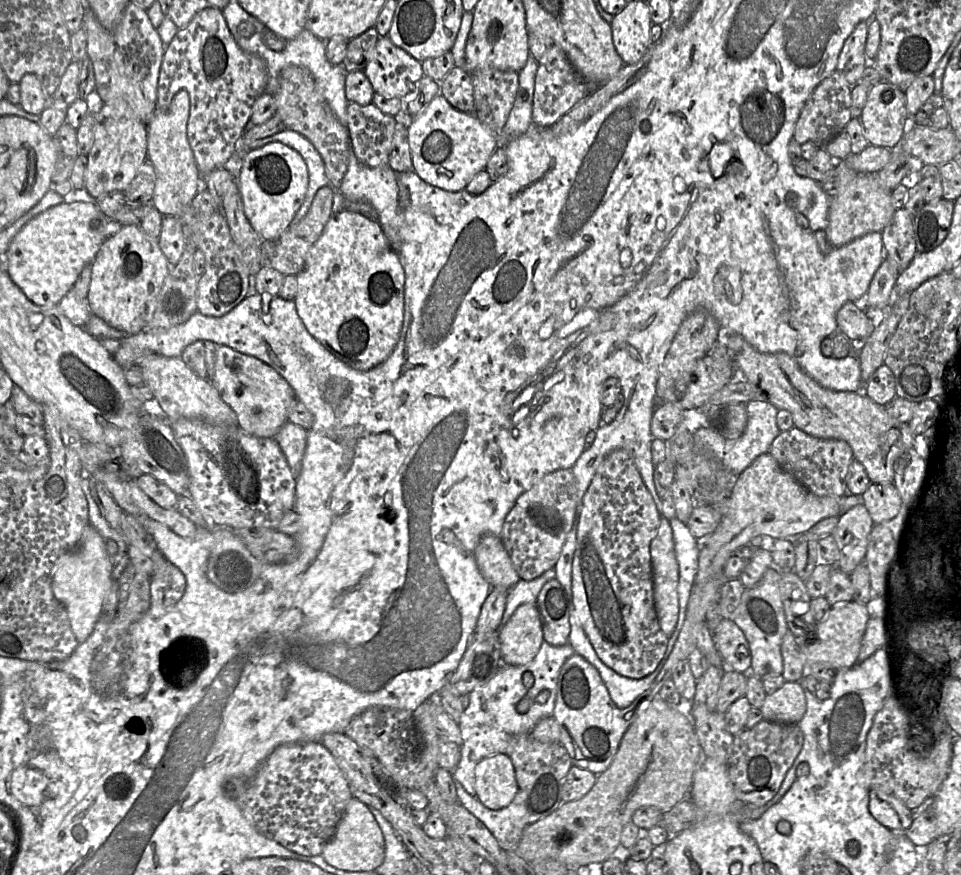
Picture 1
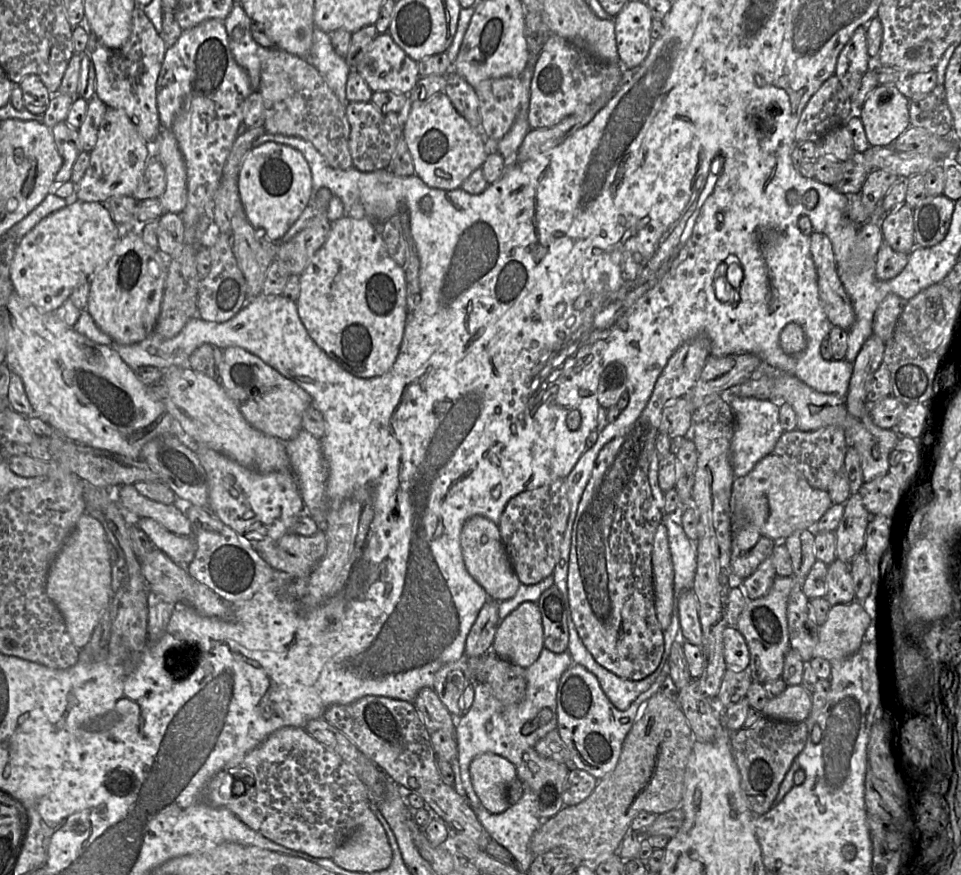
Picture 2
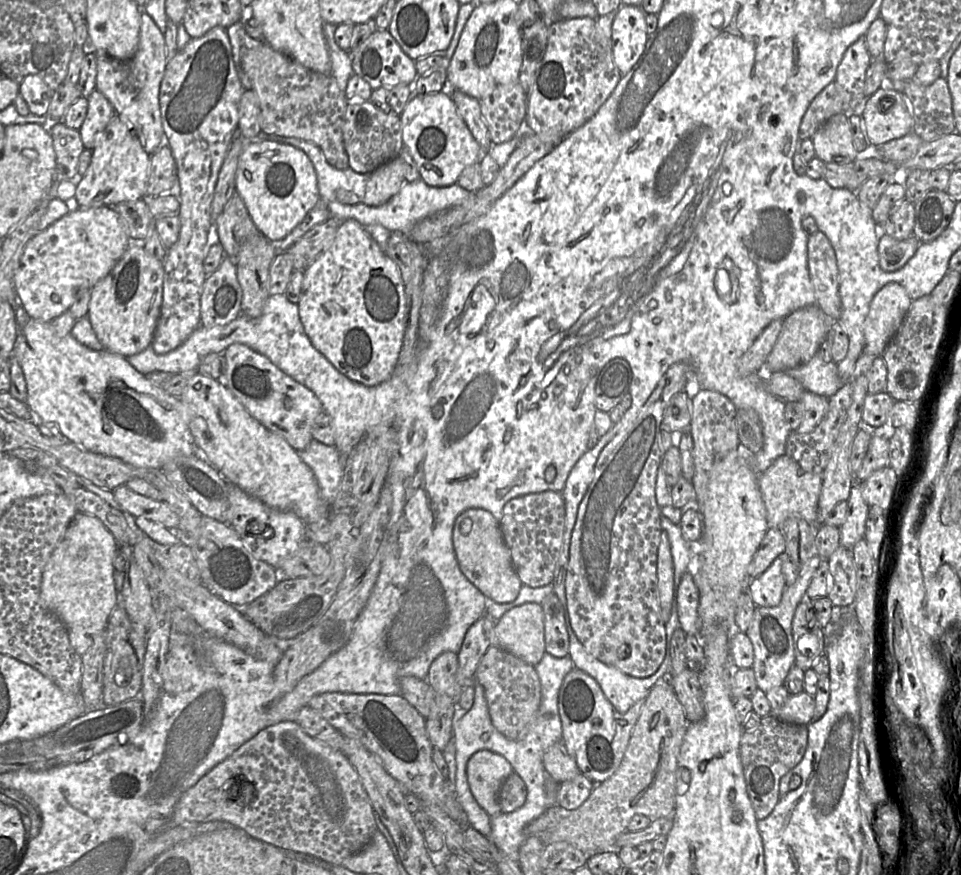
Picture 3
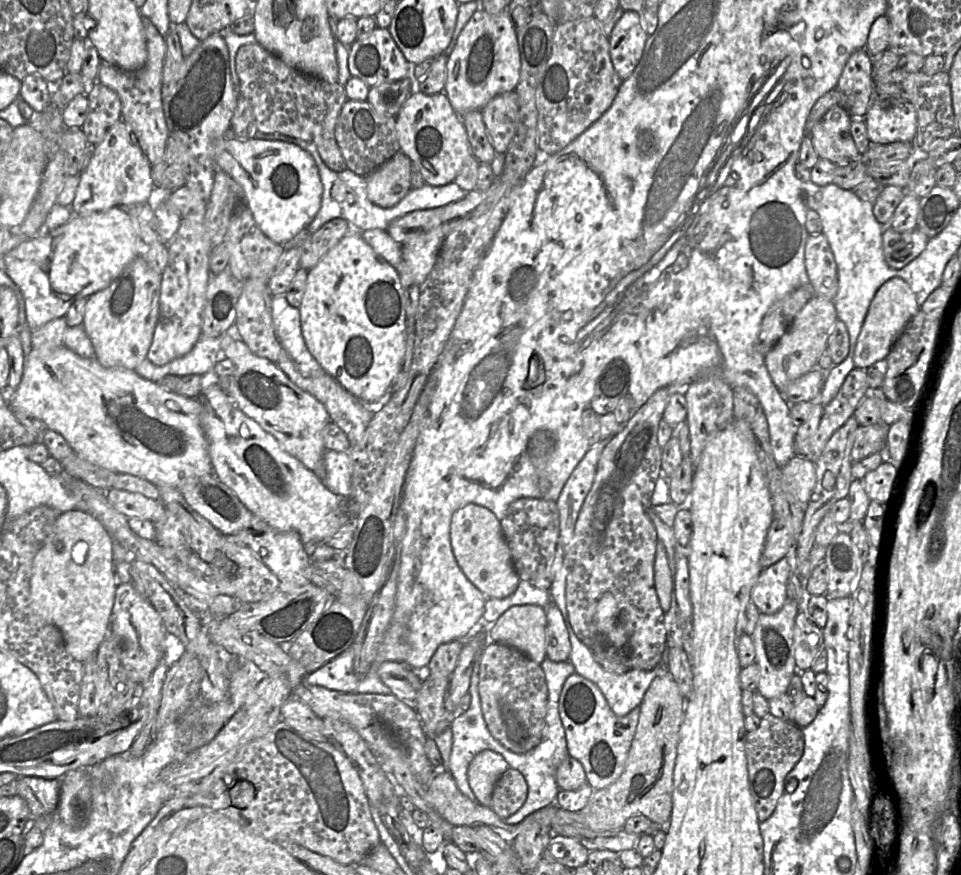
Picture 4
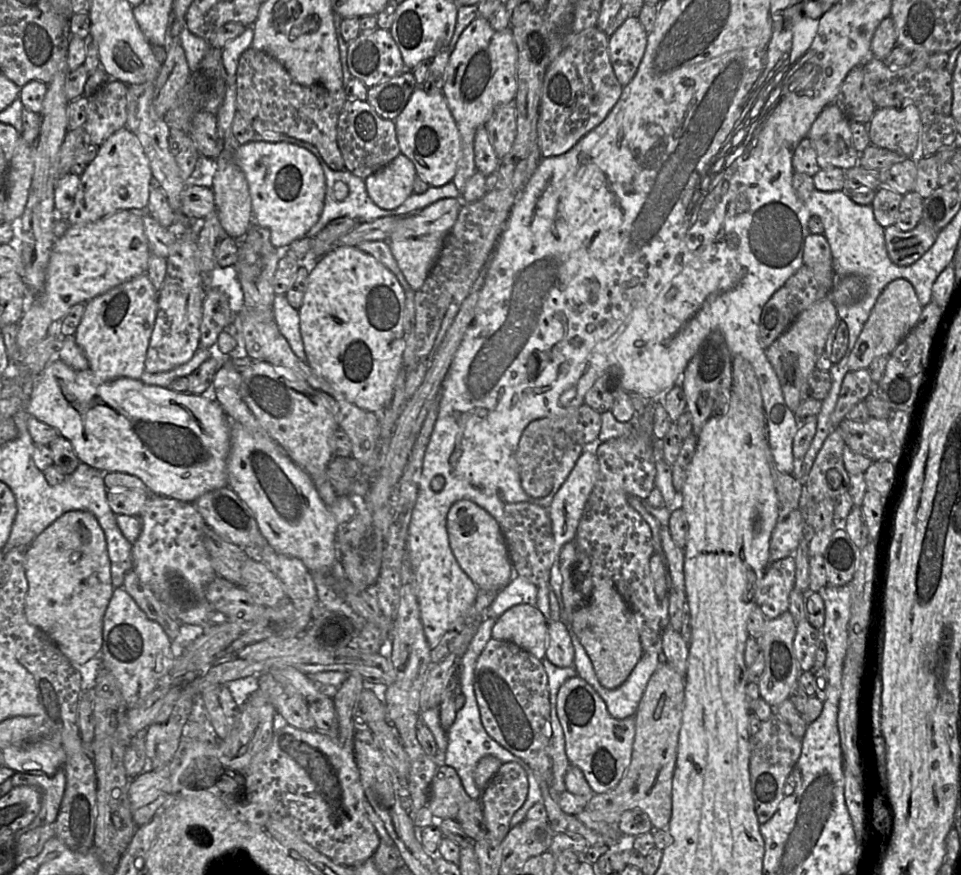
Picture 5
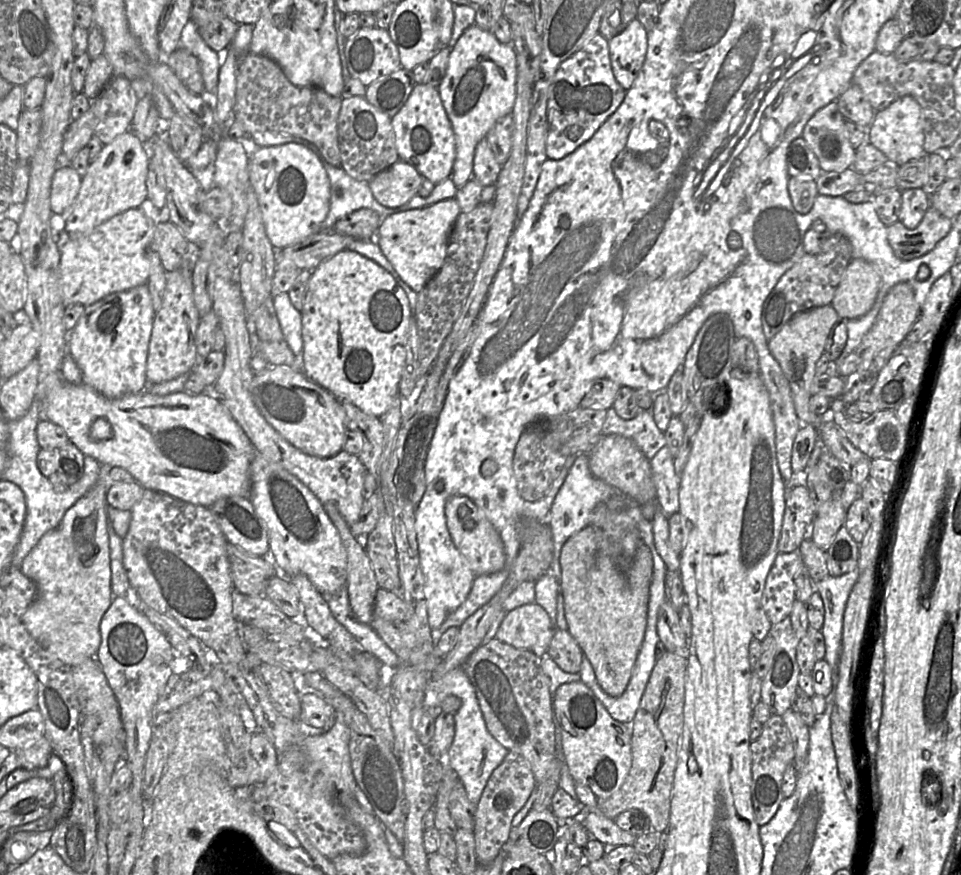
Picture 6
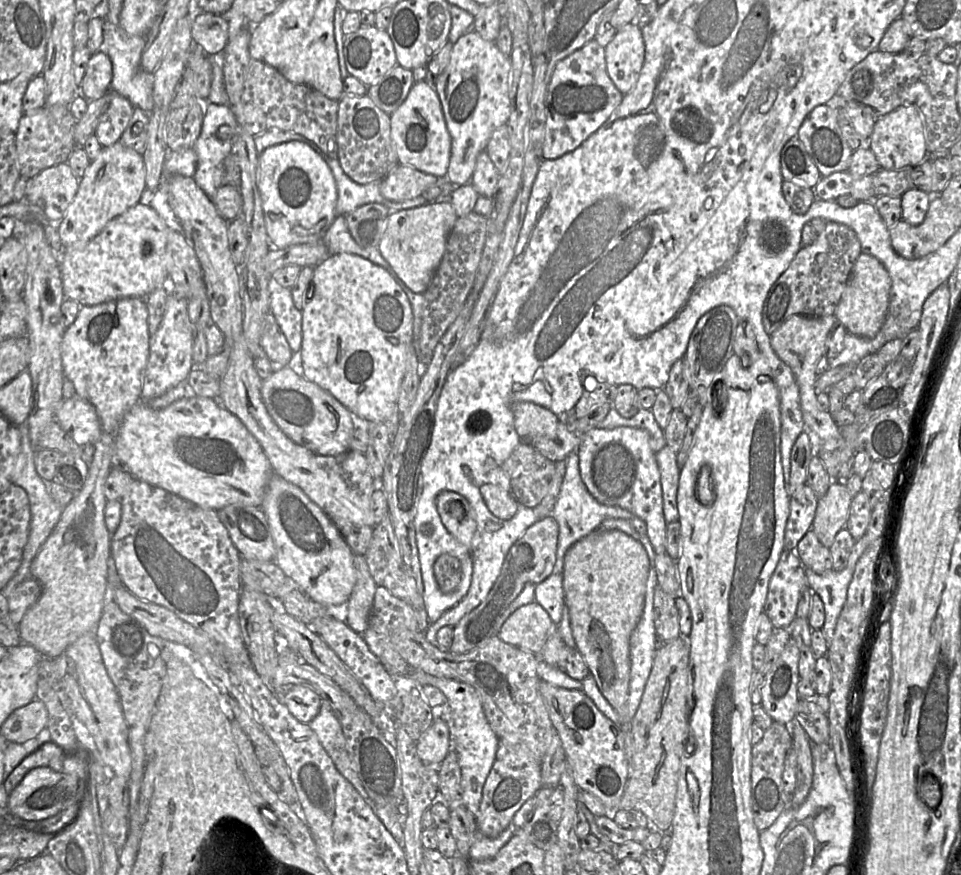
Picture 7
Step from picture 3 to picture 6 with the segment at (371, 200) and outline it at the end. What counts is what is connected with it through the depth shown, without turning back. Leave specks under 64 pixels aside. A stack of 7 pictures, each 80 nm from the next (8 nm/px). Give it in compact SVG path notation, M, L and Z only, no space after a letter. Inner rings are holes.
M399 159L371 179L369 187L382 206L397 208L418 195L423 180L414 166Z

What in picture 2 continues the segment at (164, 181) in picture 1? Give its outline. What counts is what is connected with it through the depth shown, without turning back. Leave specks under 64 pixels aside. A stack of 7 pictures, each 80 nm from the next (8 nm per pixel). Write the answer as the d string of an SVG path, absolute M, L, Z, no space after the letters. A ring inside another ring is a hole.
M162 128L152 144L165 171L166 188L158 198L164 212L180 214L187 203L187 175L183 155L174 134Z

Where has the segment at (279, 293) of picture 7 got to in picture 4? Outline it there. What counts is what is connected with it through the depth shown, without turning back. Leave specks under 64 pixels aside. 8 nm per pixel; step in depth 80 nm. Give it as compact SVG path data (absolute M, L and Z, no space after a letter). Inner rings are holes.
M285 295L272 296L271 306L275 334L301 373L305 376L327 374L305 344L299 309L291 306Z

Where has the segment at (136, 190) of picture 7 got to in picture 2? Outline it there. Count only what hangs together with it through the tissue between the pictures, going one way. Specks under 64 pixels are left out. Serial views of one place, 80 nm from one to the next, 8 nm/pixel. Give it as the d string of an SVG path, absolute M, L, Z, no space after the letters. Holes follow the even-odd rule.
M107 108L98 129L96 144L90 152L89 165L80 182L74 184L78 200L103 203L114 196L132 196L146 162L153 154L151 144L146 143L124 110Z

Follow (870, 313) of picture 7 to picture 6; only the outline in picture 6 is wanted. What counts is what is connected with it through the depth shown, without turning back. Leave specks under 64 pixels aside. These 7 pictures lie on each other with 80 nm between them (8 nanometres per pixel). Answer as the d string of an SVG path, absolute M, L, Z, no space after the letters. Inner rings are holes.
M852 259L845 269L831 305L841 320L857 319L874 305L881 284L877 269L868 261Z

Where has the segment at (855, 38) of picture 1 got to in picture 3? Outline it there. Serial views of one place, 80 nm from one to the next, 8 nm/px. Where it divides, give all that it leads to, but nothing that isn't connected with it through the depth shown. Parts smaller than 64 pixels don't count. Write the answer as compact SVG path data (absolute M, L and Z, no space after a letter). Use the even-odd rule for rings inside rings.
M865 36L858 38L844 52L834 80L842 89L842 96L849 105L849 112L859 113L866 96L864 93L866 71L872 63Z

